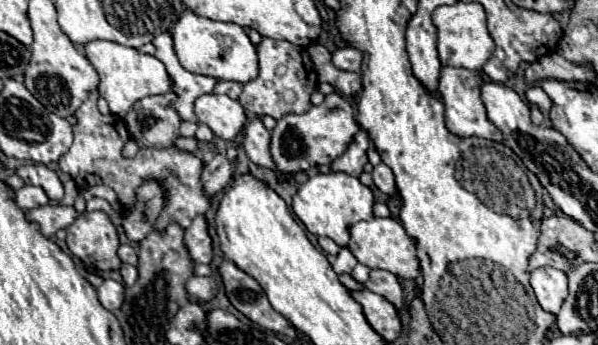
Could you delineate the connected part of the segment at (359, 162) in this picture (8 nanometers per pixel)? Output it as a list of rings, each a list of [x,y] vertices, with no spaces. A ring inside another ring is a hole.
[[[359,130],[355,134],[355,138],[351,140],[347,152],[331,164],[331,170],[341,170],[341,172],[347,172],[347,174],[359,178],[363,172],[363,164],[367,162],[367,144],[369,144],[367,132]]]

